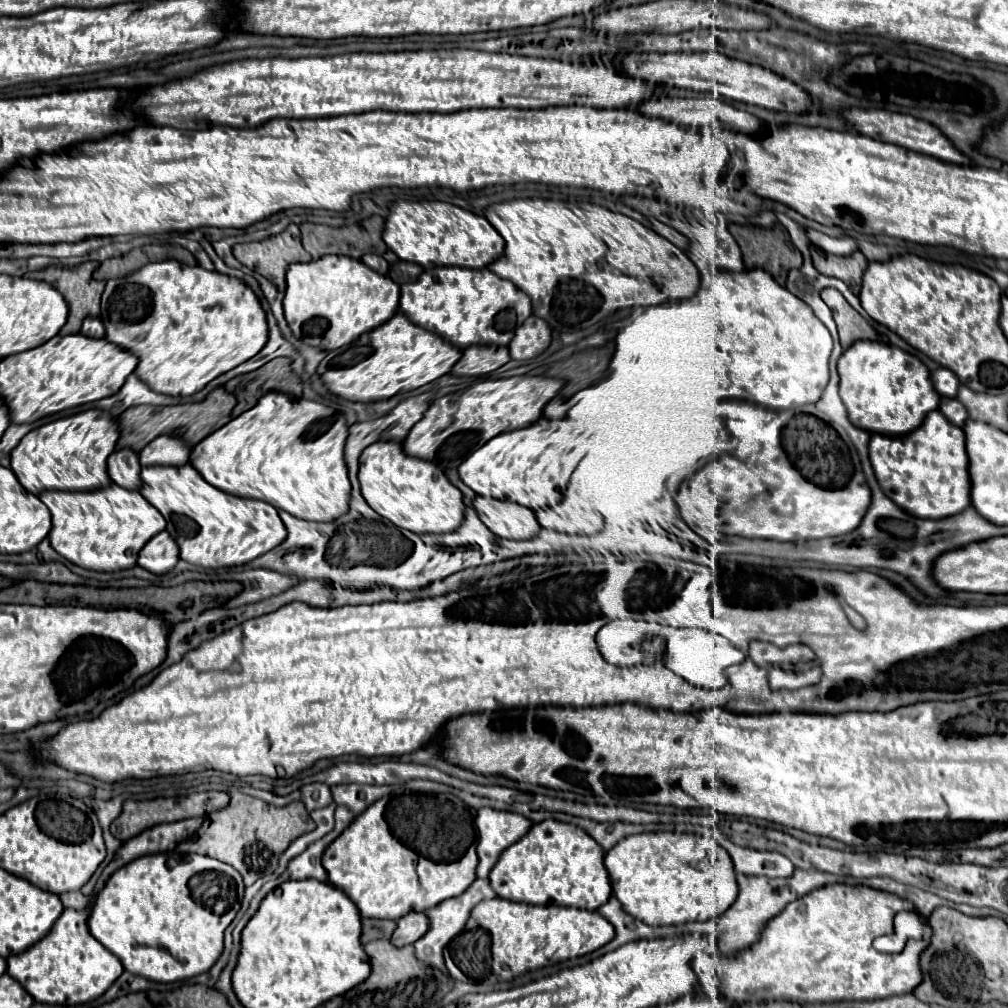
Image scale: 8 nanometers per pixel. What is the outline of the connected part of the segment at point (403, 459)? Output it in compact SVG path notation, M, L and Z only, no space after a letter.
M377 441L361 453L361 493L367 505L397 527L413 533L451 533L463 521L463 495L447 475L429 461L409 457L401 443Z

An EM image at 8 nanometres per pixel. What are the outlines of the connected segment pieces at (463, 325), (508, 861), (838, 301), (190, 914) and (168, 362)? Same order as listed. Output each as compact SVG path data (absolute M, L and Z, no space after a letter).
M435 267L427 269L417 281L401 285L401 311L419 327L435 331L459 349L469 345L507 346L515 335L515 329L531 315L531 299L511 281L501 279L489 269L465 269L465 267Z
M545 819L509 849L493 867L489 879L495 893L503 899L535 905L567 905L595 911L613 895L609 873L603 865L605 849L581 827Z
M823 289L821 299L829 305L833 311L833 319L837 323L839 339L843 349L847 349L851 343L859 339L877 339L877 331L863 319L837 289Z
M175 851L143 855L123 865L109 877L93 905L89 929L93 937L105 945L129 973L161 983L181 981L201 975L215 965L223 953L223 933L235 919L243 893L245 883L239 871L213 857L197 853L179 855Z
M179 261L149 263L131 275L111 279L101 297L101 321L107 329L105 339L135 353L139 365L135 375L153 391L163 395L193 395L219 375L255 357L267 343L269 325L257 295L237 277L207 271L199 265L189 267Z

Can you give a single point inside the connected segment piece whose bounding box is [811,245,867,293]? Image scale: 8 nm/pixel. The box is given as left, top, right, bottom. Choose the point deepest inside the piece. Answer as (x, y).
(850, 269)

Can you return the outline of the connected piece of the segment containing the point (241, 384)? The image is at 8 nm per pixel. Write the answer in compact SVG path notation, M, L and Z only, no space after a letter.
M281 357L281 359L273 359L267 365L263 365L257 371L251 371L247 375L239 375L237 379L229 381L225 385L227 391L235 393L237 397L237 407L233 409L233 417L245 413L247 409L251 409L253 405L257 405L257 399L269 391L283 391L295 397L303 395L303 385L301 379L293 373L291 369L291 359L289 357Z

